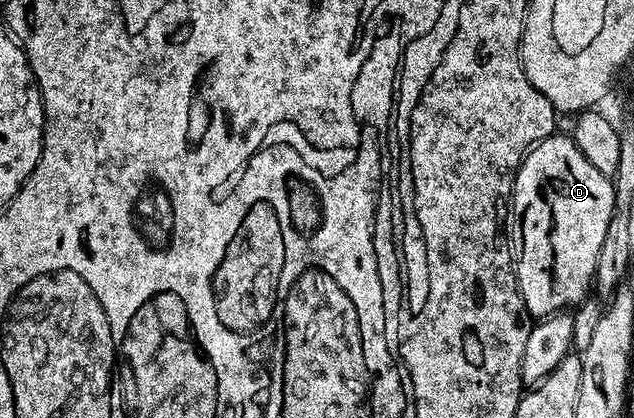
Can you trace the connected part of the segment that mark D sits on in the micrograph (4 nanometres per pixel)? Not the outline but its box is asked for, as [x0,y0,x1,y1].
[508,132,613,320]

